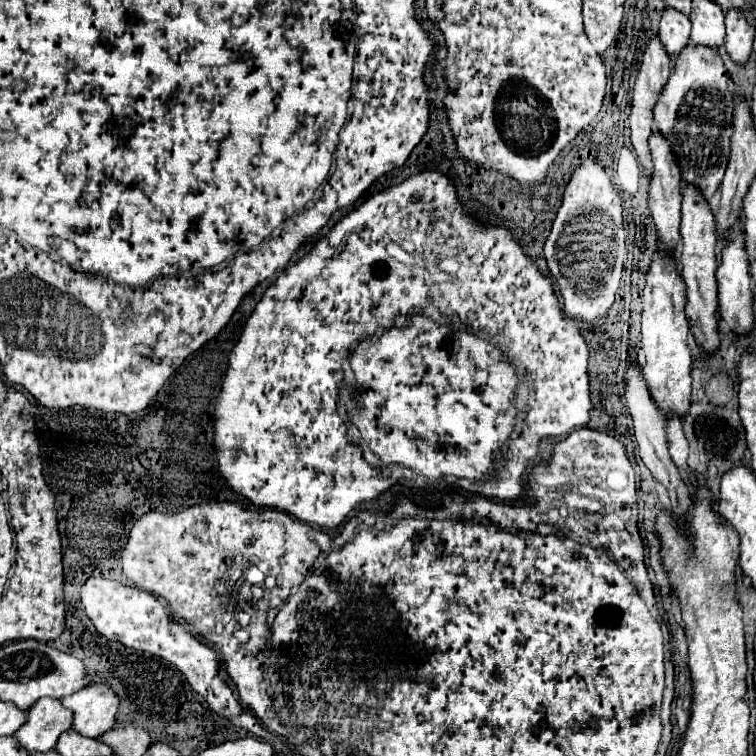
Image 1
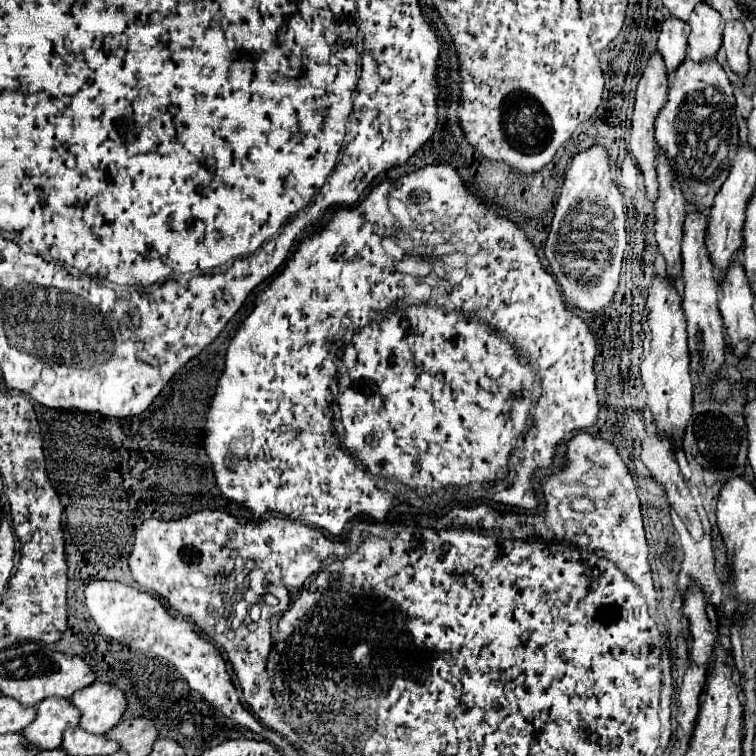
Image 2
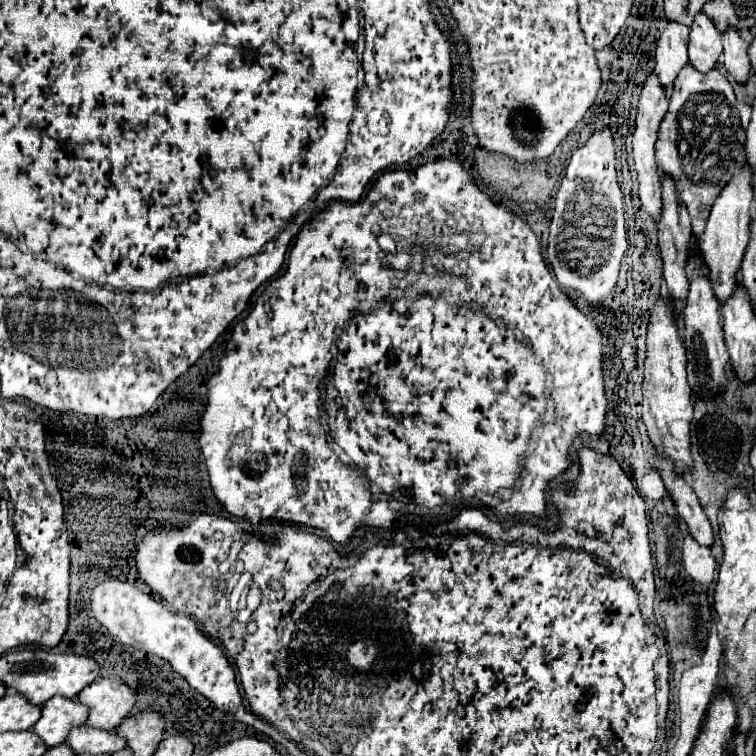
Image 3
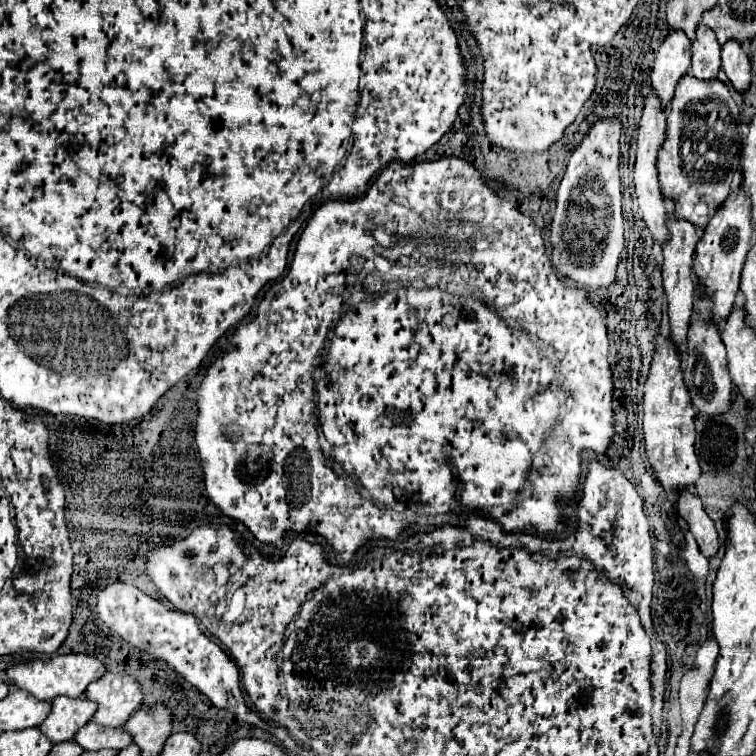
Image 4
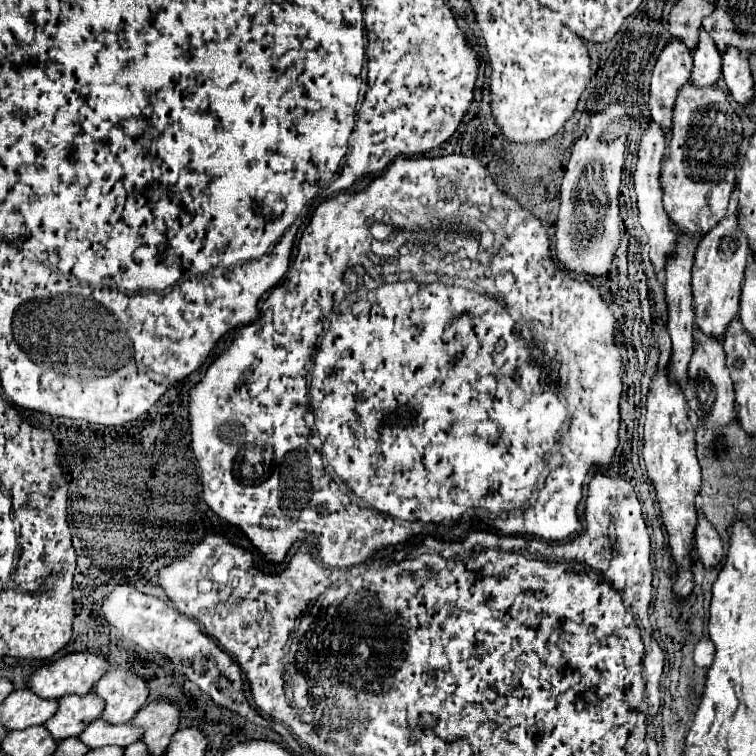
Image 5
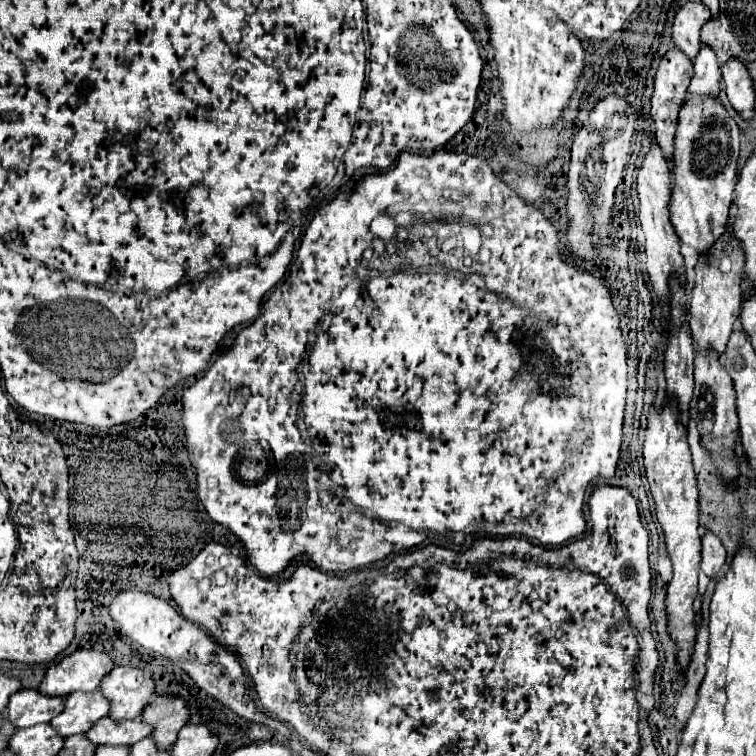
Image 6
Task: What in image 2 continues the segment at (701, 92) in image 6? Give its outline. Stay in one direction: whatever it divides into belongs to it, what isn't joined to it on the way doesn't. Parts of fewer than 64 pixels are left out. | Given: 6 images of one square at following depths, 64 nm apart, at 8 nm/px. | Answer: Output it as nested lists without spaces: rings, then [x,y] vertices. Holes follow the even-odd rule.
[[[698,4],[688,20],[692,32],[688,36],[688,58],[694,62],[704,62],[716,56],[722,46],[724,22],[722,16],[708,4]]]

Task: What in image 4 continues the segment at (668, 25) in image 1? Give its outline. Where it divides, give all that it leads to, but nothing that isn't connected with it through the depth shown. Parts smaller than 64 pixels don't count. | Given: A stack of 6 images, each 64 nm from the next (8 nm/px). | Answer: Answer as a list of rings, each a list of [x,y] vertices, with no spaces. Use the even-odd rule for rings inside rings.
[[[670,32],[662,42],[656,62],[650,74],[650,84],[654,94],[660,98],[666,110],[674,98],[674,88],[678,80],[690,72],[690,40],[684,32]]]

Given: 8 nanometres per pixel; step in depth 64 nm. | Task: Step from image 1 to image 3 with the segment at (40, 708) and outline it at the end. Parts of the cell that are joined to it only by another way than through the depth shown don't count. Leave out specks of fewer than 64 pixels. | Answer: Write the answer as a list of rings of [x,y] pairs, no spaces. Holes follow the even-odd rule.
[[[54,696],[44,704],[42,716],[32,730],[44,740],[48,748],[58,746],[66,742],[70,728],[82,726],[86,722],[86,716],[88,710],[84,704],[76,700],[68,700],[64,696]]]

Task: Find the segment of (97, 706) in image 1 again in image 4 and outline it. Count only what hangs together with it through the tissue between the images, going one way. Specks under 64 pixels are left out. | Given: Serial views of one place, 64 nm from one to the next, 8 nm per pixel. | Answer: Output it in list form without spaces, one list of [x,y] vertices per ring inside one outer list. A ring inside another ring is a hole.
[[[106,672],[106,676],[88,686],[86,698],[98,704],[98,710],[92,718],[96,724],[118,728],[124,726],[132,712],[140,706],[144,694],[132,676]]]

